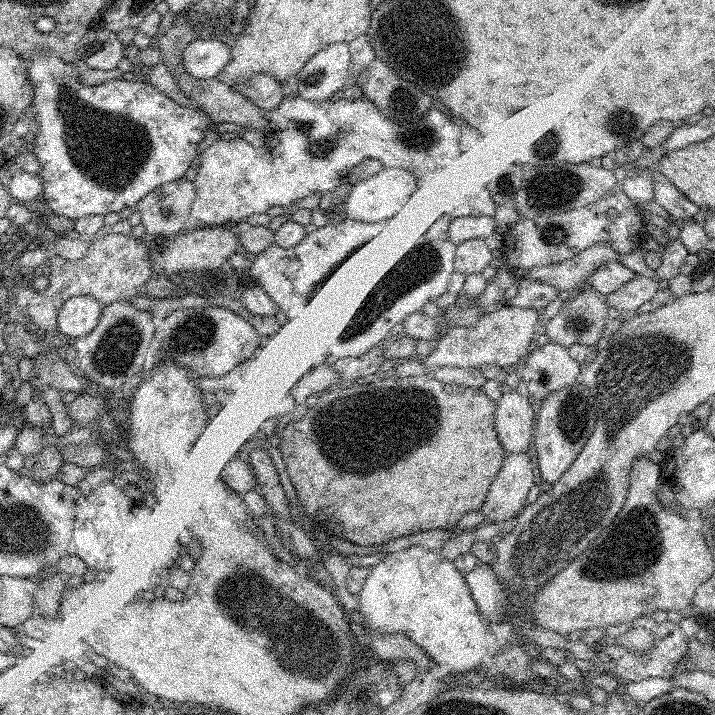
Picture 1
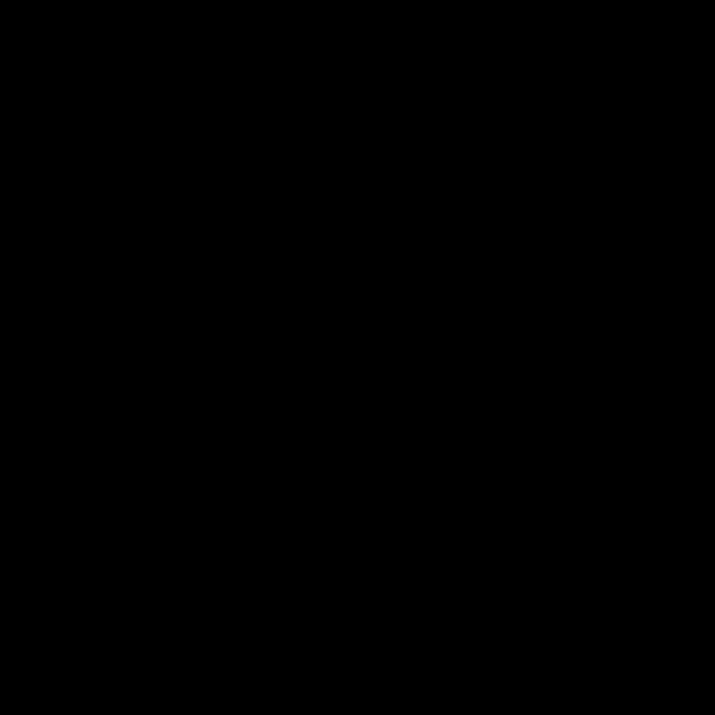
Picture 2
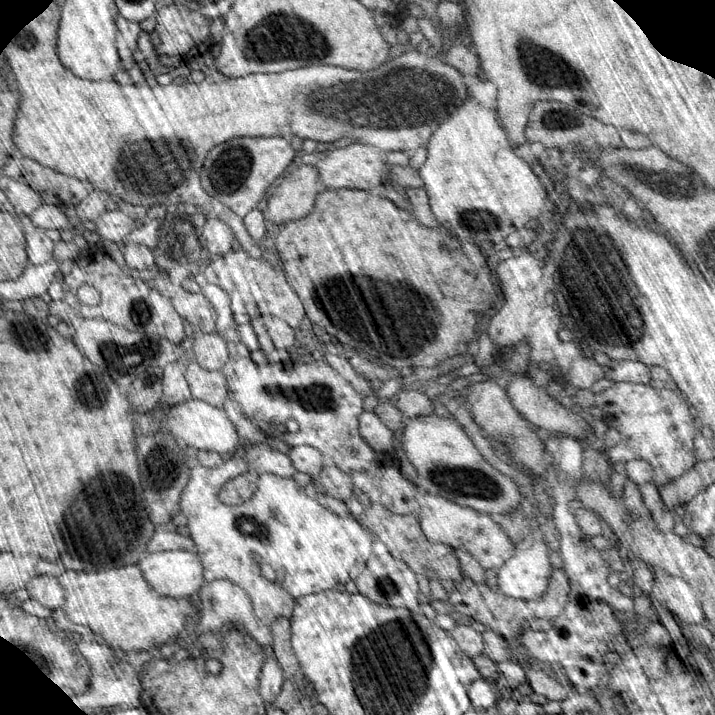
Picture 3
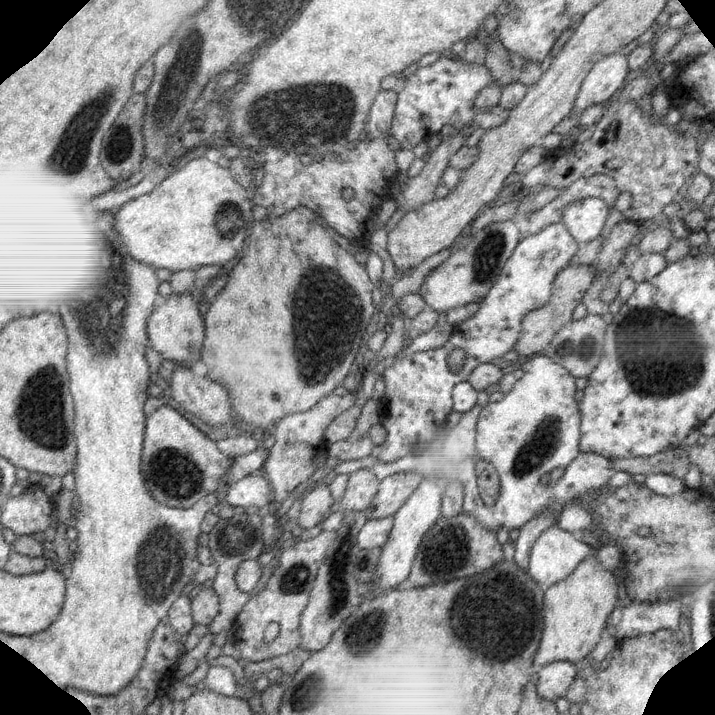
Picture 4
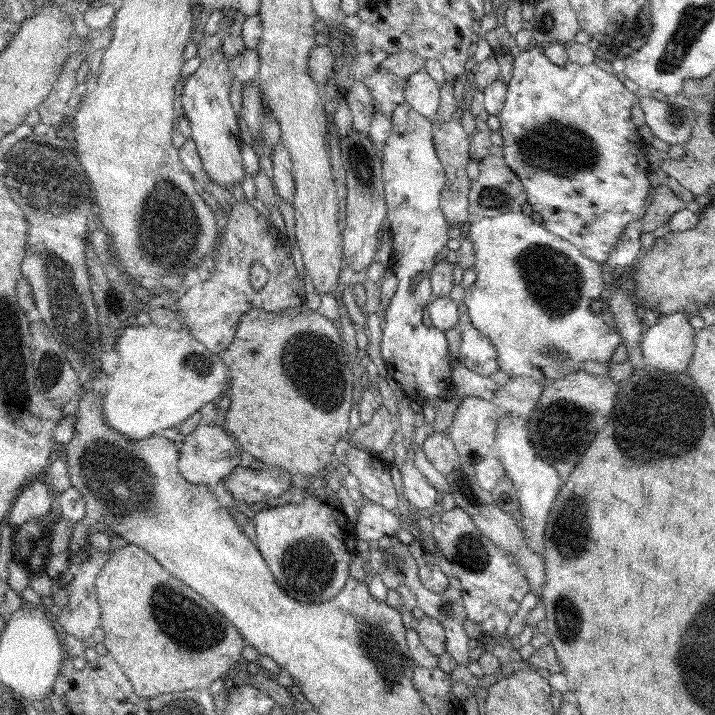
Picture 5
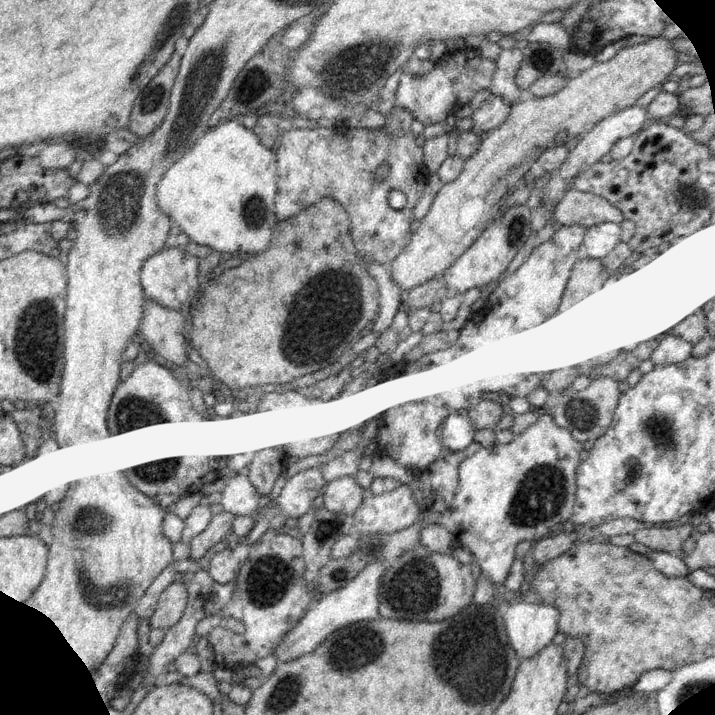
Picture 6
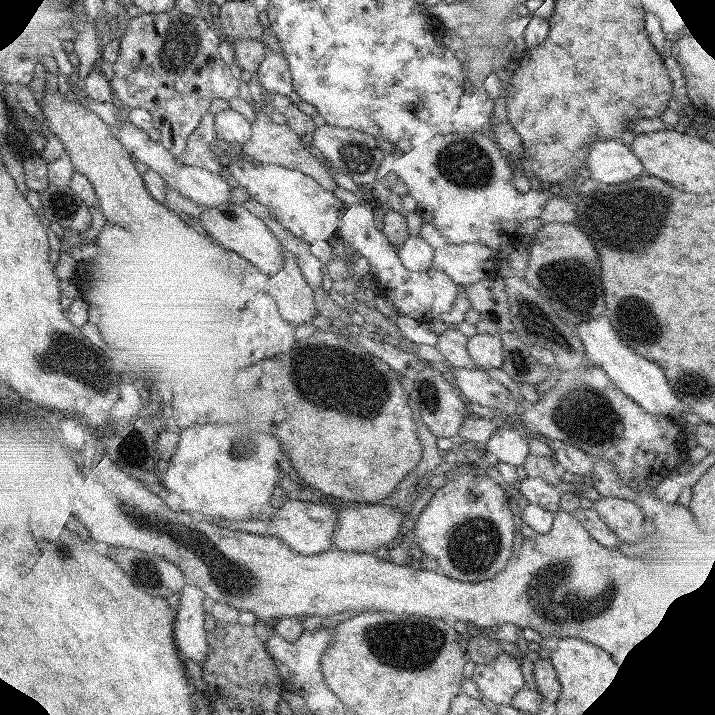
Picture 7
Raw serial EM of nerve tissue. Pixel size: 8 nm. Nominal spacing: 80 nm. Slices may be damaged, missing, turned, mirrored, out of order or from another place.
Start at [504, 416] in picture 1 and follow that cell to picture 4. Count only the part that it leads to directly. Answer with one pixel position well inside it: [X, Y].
[203, 400]

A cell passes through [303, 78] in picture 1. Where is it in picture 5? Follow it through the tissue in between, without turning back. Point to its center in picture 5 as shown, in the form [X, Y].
[669, 345]

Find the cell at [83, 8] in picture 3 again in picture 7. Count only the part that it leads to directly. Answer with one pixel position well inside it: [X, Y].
[592, 683]

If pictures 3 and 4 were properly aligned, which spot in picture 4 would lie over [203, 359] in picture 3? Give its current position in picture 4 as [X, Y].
[362, 503]

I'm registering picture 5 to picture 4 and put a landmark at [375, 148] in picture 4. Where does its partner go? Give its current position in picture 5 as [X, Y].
[230, 208]

